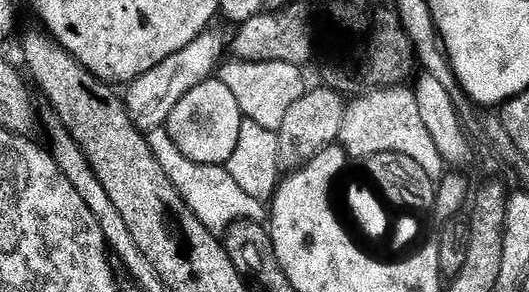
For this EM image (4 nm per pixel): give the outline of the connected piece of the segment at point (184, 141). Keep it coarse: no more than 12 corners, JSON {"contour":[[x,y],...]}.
{"contour":[[198,83],[166,128],[194,163],[227,166],[246,118],[230,87]]}

